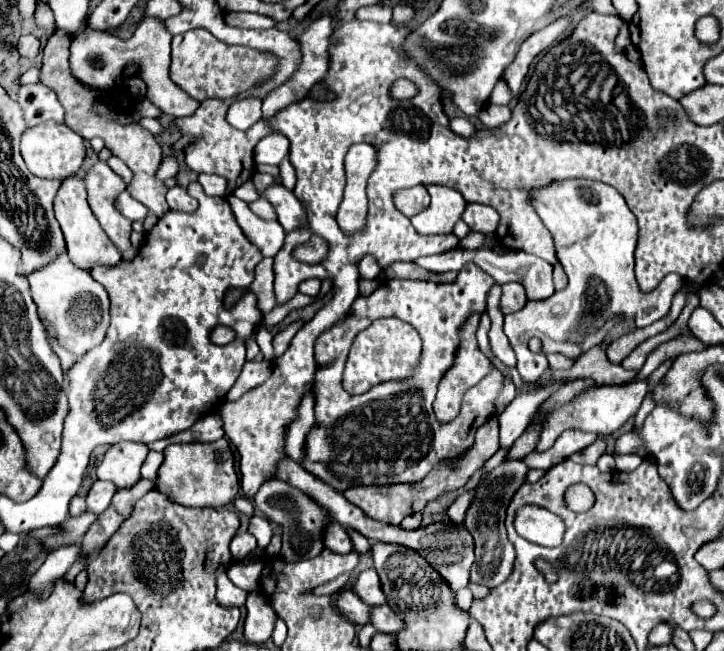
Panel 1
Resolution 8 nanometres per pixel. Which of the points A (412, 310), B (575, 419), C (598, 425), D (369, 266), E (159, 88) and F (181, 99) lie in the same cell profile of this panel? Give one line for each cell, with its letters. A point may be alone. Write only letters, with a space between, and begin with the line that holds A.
A
B C
D
E F

